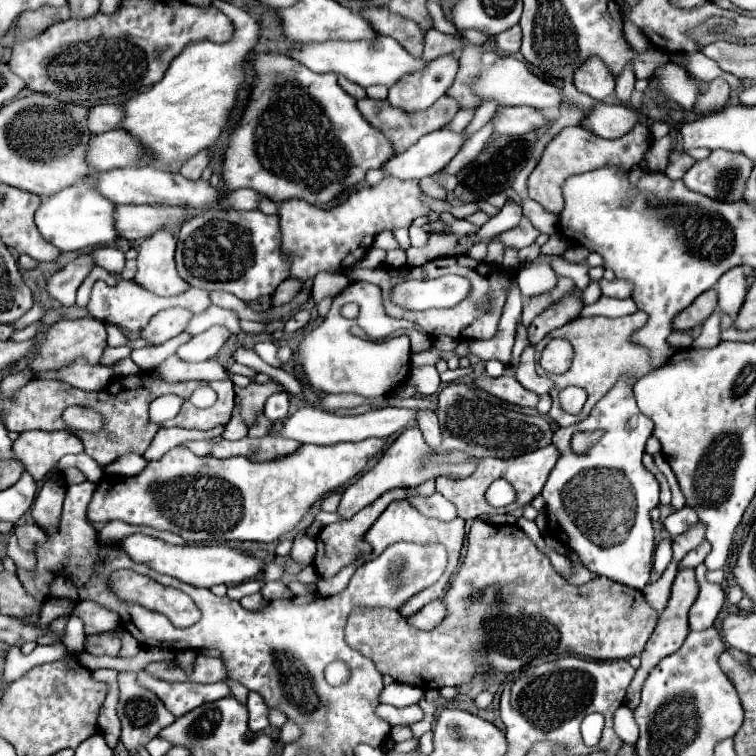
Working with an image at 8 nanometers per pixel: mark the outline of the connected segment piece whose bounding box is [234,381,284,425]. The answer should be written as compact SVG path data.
M252 381L244 389L234 386L234 391L238 397L242 397L242 419L246 421L246 425L252 425L256 413L262 411L266 397L270 397L270 393L284 391L284 387L276 381L270 381L270 383L264 383L264 385Z

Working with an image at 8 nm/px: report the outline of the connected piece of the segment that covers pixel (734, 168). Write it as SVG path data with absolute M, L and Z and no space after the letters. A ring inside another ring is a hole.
M712 151L710 157L696 161L694 167L684 175L688 189L720 201L742 199L746 179L752 171L754 161L730 151Z

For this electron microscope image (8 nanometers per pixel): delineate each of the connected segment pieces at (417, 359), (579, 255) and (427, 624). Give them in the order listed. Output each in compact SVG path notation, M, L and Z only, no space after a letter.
M430 349L430 351L424 351L424 353L412 353L410 355L412 365L434 365L438 359L440 359L440 355L438 355L436 349Z
M570 247L570 249L566 249L566 251L562 253L562 257L564 257L566 261L570 261L570 263L584 263L588 253L590 253L588 249L582 249L582 247Z
M440 599L430 601L428 605L424 605L418 613L414 613L412 617L408 617L408 623L416 629L434 629L446 615L444 603Z

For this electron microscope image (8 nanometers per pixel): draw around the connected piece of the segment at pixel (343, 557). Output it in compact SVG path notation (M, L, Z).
M428 481L416 489L390 489L386 491L382 497L378 497L378 501L374 501L374 505L368 505L364 507L362 511L358 511L358 515L352 517L352 521L340 521L340 523L334 523L334 525L328 525L328 527L322 527L322 533L318 533L318 541L324 545L324 555L316 555L314 559L314 567L316 571L320 573L320 577L332 577L336 575L342 567L346 567L348 563L352 563L362 551L366 551L366 543L362 541L364 539L364 533L370 529L370 525L380 517L380 513L396 499L408 499L410 497L410 491L418 491L420 497L428 497L432 493L436 493L436 487L434 487L434 481Z

